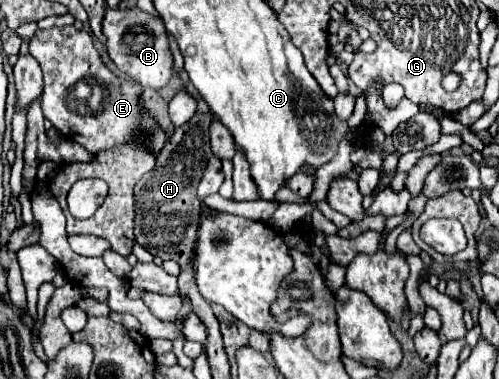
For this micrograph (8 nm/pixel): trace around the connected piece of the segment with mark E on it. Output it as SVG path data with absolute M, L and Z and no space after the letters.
M75 26L37 30L29 44L31 56L43 70L41 106L45 118L67 138L89 152L139 142L153 156L159 154L167 134L143 106L143 86L117 76L99 56L93 38Z

